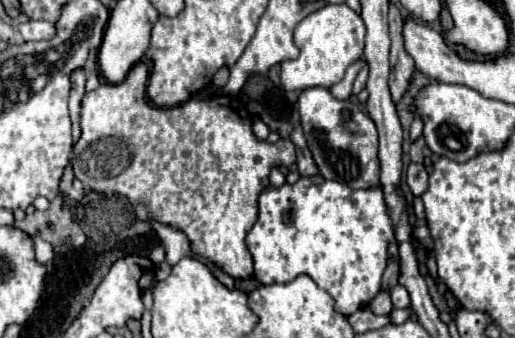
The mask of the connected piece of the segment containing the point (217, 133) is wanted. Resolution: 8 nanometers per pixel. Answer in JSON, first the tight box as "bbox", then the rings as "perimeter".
{"bbox":[71,63,297,279],"perimeter":[[[137,63],[117,85],[101,83],[81,101],[81,137],[73,147],[71,167],[75,177],[95,191],[119,193],[131,199],[139,219],[157,219],[183,229],[191,241],[193,253],[217,263],[235,279],[253,275],[253,257],[247,249],[247,233],[259,217],[259,195],[269,187],[273,167],[291,167],[297,161],[291,139],[277,143],[259,141],[251,129],[251,115],[237,97],[219,95],[215,99],[189,99],[173,109],[157,109],[147,103],[147,65]]]}

